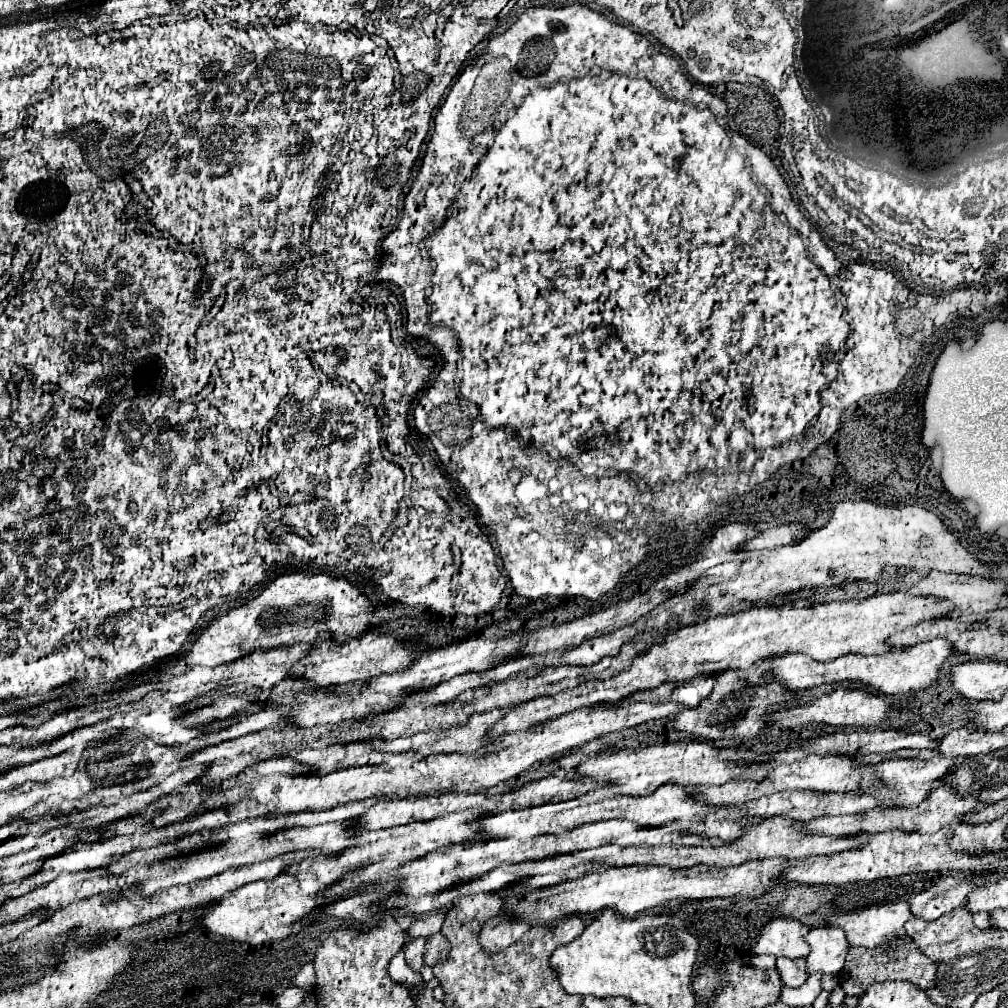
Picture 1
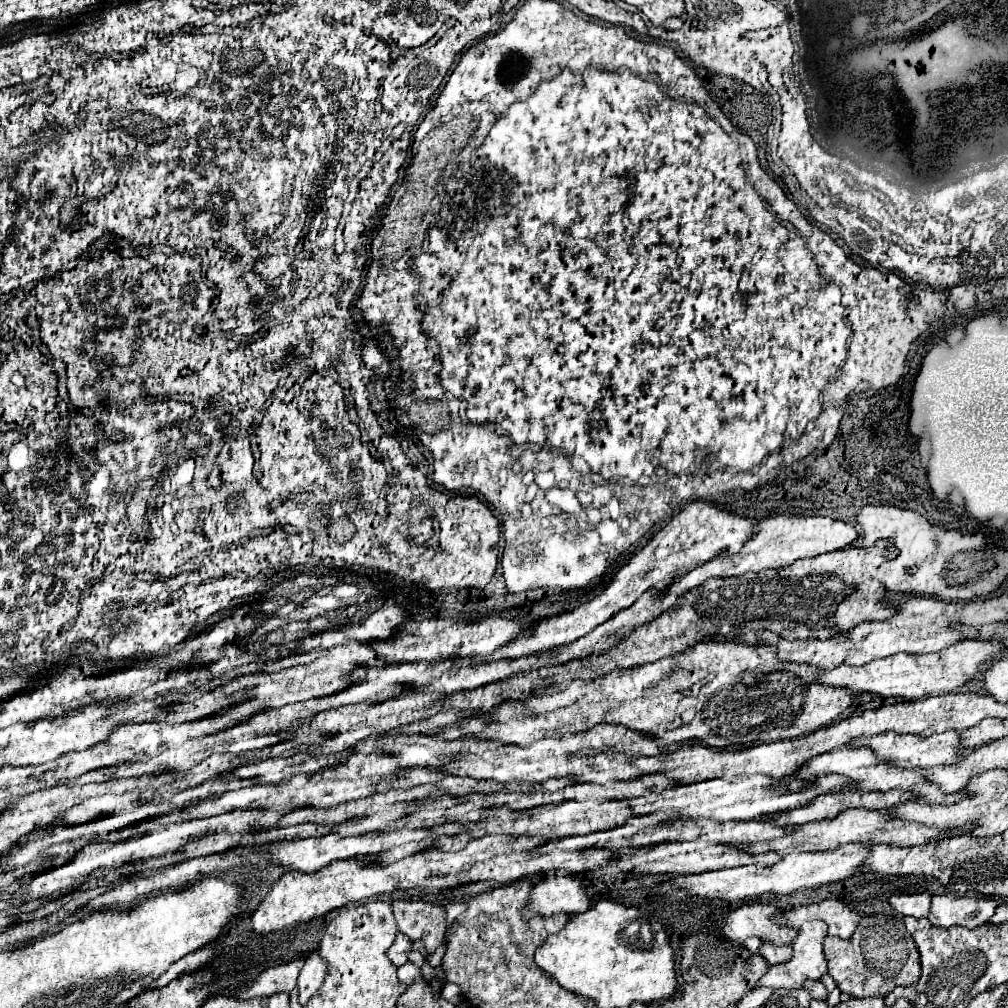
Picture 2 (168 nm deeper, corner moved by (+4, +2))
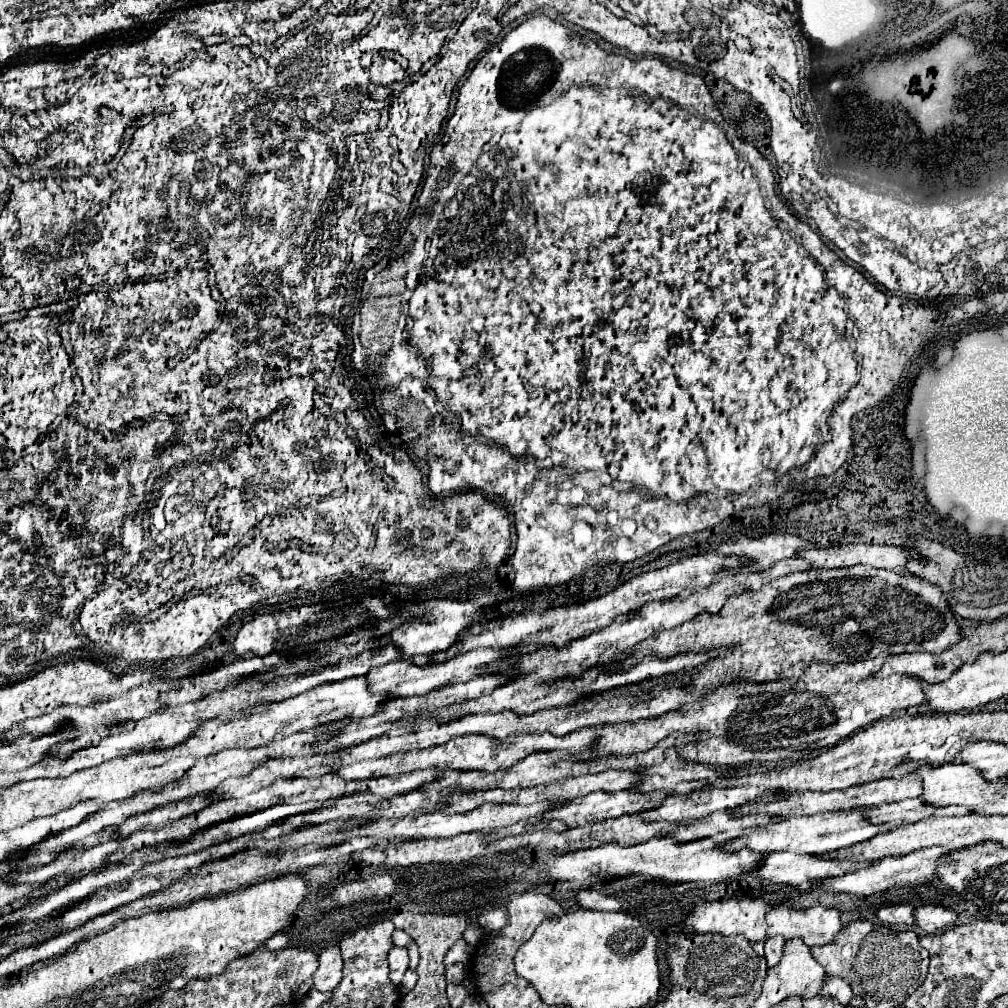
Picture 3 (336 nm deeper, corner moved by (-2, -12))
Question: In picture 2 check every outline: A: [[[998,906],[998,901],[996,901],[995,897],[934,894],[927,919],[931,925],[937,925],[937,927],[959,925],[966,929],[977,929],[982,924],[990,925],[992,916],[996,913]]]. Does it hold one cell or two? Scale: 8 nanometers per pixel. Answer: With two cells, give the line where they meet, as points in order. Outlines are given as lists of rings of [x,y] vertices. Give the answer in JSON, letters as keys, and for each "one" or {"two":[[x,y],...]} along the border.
{"A":"one"}

